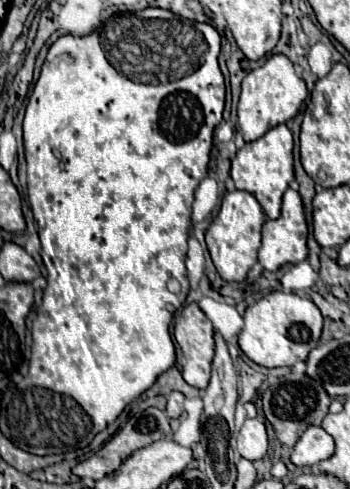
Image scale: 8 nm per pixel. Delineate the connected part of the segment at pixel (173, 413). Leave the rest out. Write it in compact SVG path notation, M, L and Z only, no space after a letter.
M173 391L167 399L167 415L171 419L177 419L181 413L183 413L183 401L185 401L185 395L179 393L179 391Z

